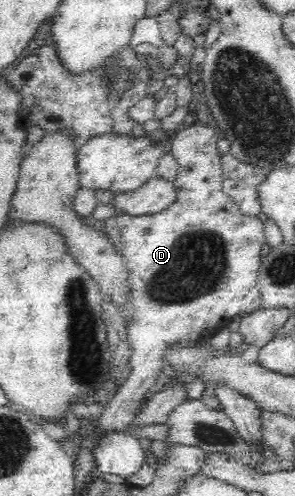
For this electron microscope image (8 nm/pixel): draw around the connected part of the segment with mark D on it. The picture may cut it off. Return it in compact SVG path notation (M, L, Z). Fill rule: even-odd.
M192 124L188 128L180 130L171 140L170 154L175 159L178 165L177 178L174 180L174 188L177 192L177 198L169 208L162 210L154 215L143 216L131 216L127 213L119 212L115 218L107 218L105 220L106 225L104 231L107 234L107 238L113 243L116 253L122 258L124 262L124 269L128 274L126 278L126 293L127 298L123 302L122 317L124 318L124 332L126 332L126 344L130 348L130 354L126 358L131 366L131 373L126 378L126 381L121 385L115 385L115 394L113 398L109 399L109 402L102 408L101 415L98 418L99 430L95 432L97 434L101 429L113 429L119 431L125 431L127 426L134 420L137 408L144 403L146 398L154 390L155 382L157 379L164 377L163 366L167 366L167 357L165 352L169 352L171 348L191 348L193 344L198 344L200 341L215 336L219 330L228 327L235 317L248 316L258 312L262 309L263 298L261 297L261 289L259 289L256 283L258 268L260 266L261 249L265 244L266 238L264 233L264 225L268 220L265 213L261 212L258 215L245 215L240 210L240 207L234 202L233 199L227 197L223 192L223 176L222 176L222 160L221 152L217 148L218 140L220 137L215 133L215 130L208 125Z

